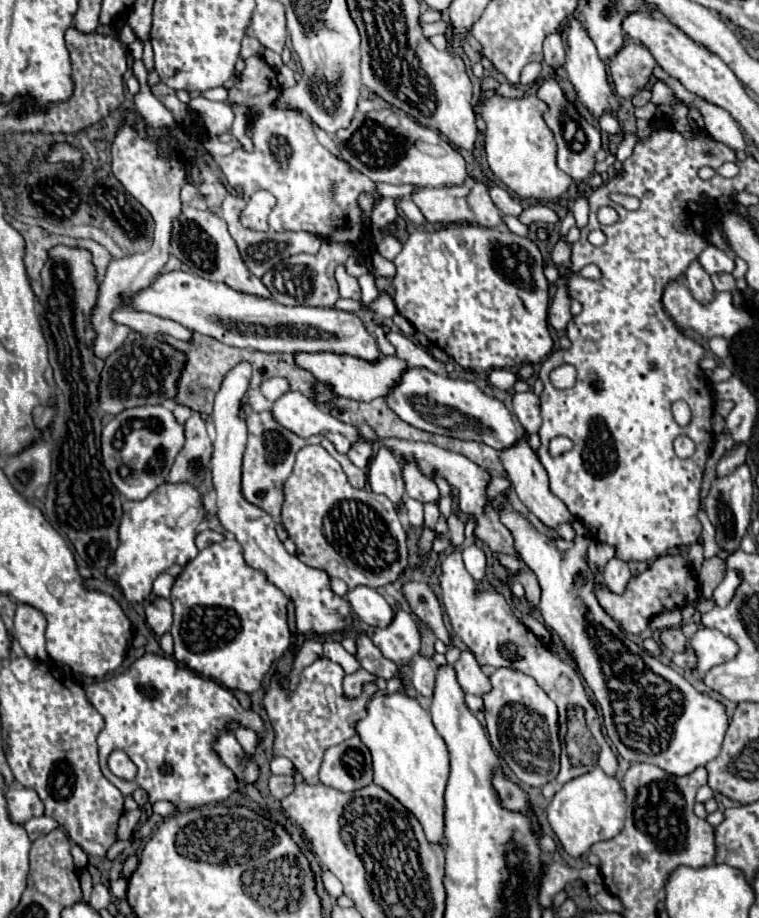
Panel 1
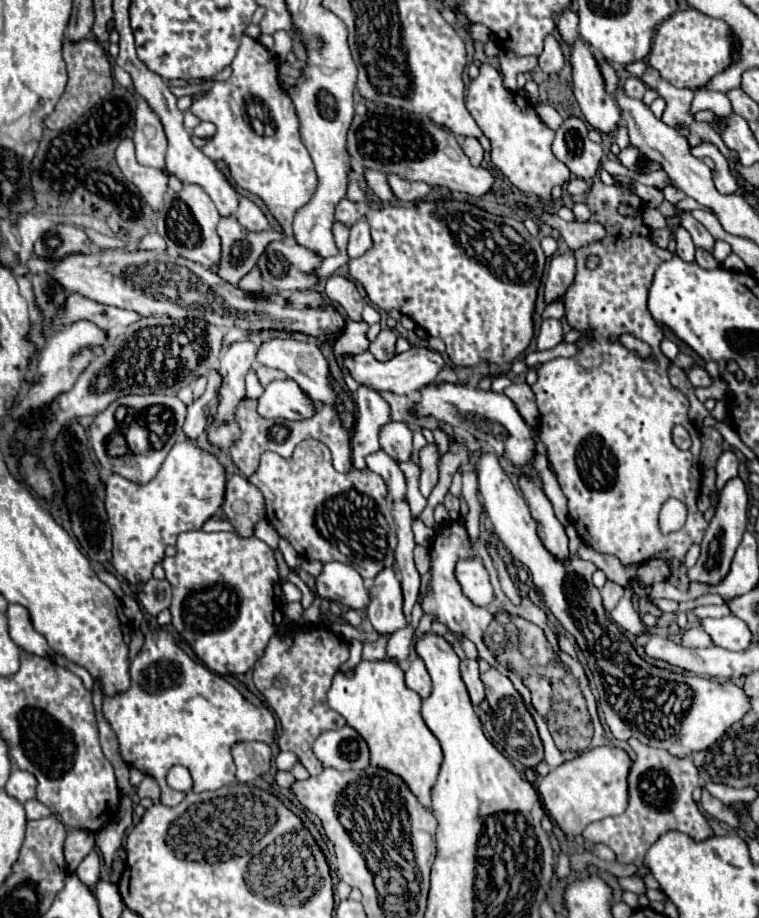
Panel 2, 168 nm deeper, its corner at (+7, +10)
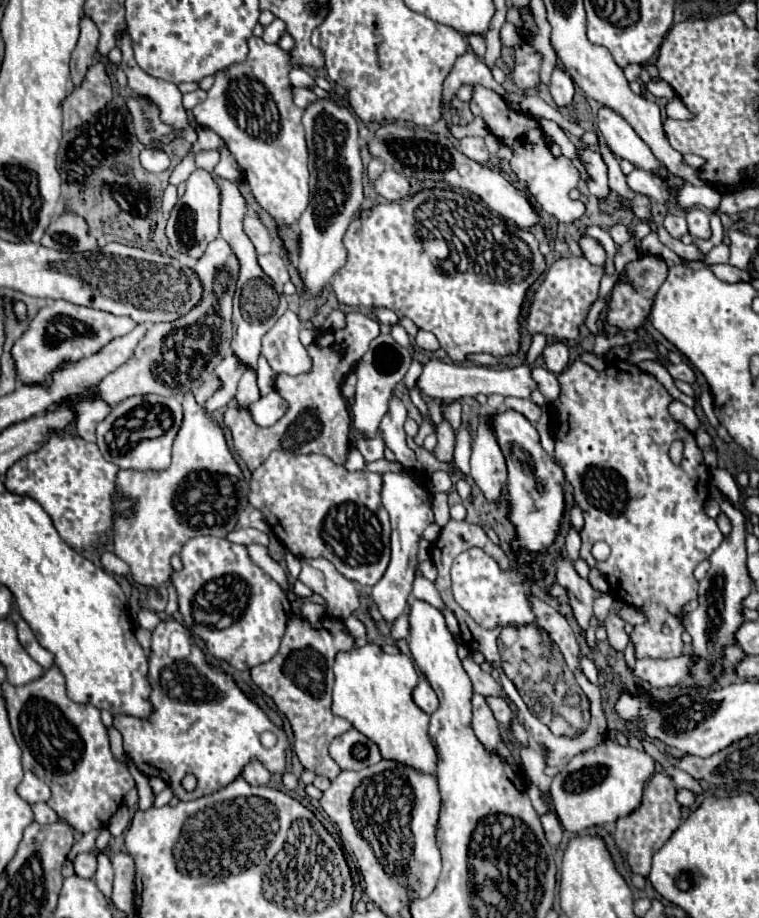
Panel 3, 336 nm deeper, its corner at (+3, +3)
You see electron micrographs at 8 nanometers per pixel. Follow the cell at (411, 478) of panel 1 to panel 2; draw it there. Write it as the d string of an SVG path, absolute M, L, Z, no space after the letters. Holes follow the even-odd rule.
M391 420L381 426L379 444L395 462L409 460L413 452L413 432L405 422Z

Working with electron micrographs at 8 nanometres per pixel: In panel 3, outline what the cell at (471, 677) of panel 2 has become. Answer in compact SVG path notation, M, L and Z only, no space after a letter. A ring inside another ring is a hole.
M473 693L473 731L477 739L491 751L497 751L501 757L505 757L513 765L513 757L507 749L507 743L499 735L499 727L495 717L491 717L491 709L483 695Z

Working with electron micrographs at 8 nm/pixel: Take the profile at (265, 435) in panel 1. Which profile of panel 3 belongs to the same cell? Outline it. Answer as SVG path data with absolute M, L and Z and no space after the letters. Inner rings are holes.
M355 311L347 313L347 327L343 331L319 337L319 339L333 339L331 347L323 349L319 341L313 341L313 353L311 353L313 371L297 377L279 375L275 379L275 389L287 399L289 411L273 427L263 429L255 425L245 407L229 407L225 411L225 425L231 429L235 453L249 467L251 473L269 457L271 451L287 451L289 455L323 453L337 465L343 465L347 461L351 415L341 395L341 383L343 377L355 369L355 363L369 349L369 341L373 341L377 335L379 335L379 323L373 317ZM337 337L343 337L343 341L337 343Z

